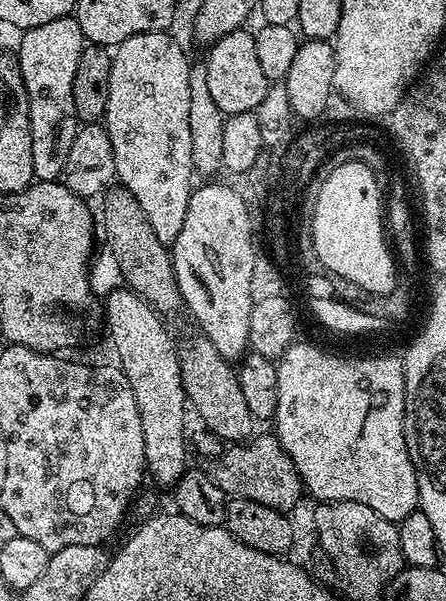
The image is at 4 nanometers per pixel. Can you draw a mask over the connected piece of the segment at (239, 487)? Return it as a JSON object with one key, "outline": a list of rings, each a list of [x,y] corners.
{"outline":[[[255,435],[241,442],[237,449],[238,465],[214,463],[211,464],[214,466],[209,466],[208,469],[210,477],[227,498],[252,499],[256,503],[264,503],[264,507],[290,511],[290,508],[304,497],[302,477],[296,471],[288,451],[284,451],[284,447],[278,442],[277,436]]]}

